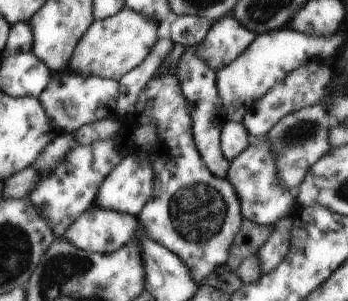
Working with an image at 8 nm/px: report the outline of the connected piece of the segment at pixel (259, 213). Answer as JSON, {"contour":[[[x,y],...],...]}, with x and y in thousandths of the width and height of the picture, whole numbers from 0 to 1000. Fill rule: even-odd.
{"contour":[[[761,455],[761,472],[741,485],[713,482],[707,498],[661,535],[649,595],[675,625],[684,648],[695,724],[713,728],[713,734],[782,754],[813,714],[828,708],[833,688],[848,674],[839,635],[807,625],[793,601],[790,545],[767,455]]]}

